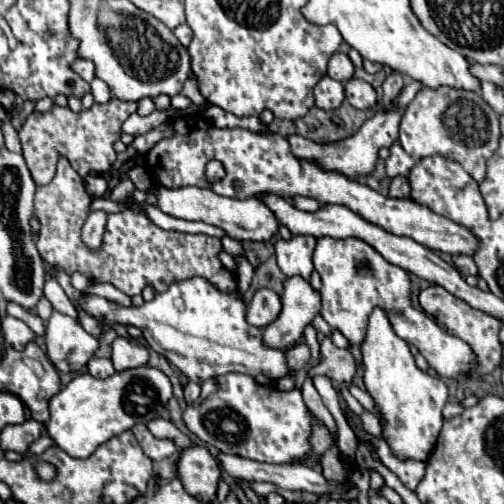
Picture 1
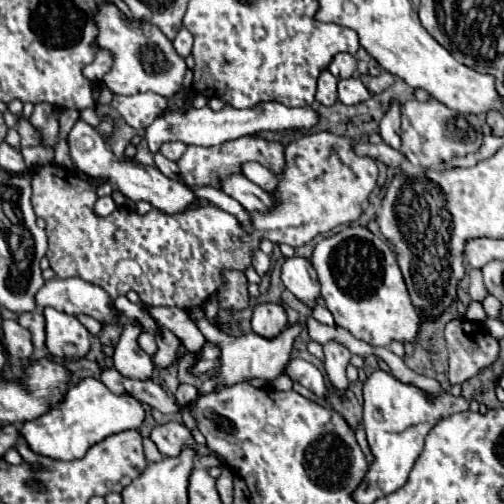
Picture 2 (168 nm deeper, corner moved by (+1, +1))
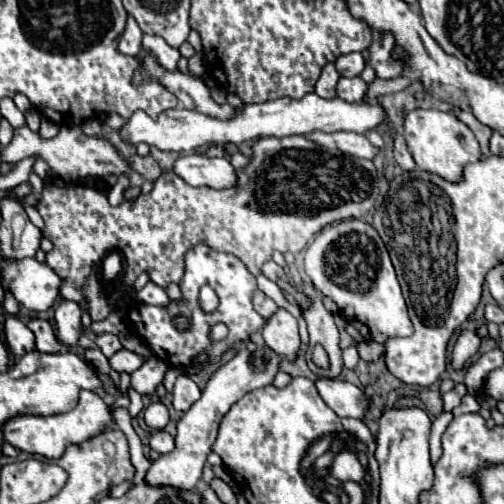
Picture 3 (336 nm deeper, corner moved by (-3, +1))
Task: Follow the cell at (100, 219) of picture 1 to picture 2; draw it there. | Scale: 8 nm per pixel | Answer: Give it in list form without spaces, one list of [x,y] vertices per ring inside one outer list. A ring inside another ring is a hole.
[[[103,196],[103,198],[99,198],[99,200],[95,202],[95,214],[99,214],[99,216],[111,214],[115,208],[117,208],[117,206],[115,206],[115,202],[113,202],[111,196]]]

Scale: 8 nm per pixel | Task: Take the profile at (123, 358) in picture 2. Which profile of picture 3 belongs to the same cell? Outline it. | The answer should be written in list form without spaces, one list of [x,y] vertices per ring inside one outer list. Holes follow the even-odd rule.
[[[149,358],[141,368],[137,368],[131,374],[131,386],[139,394],[153,394],[165,376],[165,370],[167,370],[167,364],[163,360]]]

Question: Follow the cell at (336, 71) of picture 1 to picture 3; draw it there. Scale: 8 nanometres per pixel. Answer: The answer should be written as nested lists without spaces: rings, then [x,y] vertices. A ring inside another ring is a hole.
[[[343,54],[335,60],[335,68],[341,76],[359,76],[365,66],[363,54]]]

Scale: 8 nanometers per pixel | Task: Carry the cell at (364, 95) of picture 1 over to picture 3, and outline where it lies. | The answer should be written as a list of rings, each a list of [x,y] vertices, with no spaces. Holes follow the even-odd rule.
[[[361,76],[355,78],[339,78],[337,96],[347,102],[361,102],[367,94],[367,82]]]

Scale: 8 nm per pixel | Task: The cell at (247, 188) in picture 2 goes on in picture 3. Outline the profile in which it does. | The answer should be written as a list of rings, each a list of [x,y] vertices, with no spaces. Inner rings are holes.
[[[201,154],[181,156],[175,162],[175,174],[191,186],[209,186],[215,190],[237,186],[237,172],[227,158],[205,158]]]

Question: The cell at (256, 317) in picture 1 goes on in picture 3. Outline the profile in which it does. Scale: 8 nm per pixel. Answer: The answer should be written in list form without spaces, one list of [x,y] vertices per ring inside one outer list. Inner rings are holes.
[[[279,308],[263,326],[261,336],[265,344],[277,352],[279,356],[293,360],[299,352],[299,332],[297,332],[297,320],[285,310]]]

